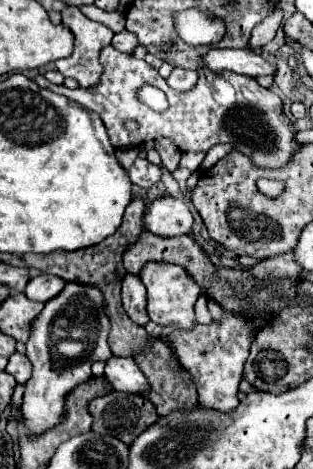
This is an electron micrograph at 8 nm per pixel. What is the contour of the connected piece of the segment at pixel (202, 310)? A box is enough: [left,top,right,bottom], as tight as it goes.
[196,295,212,325]

